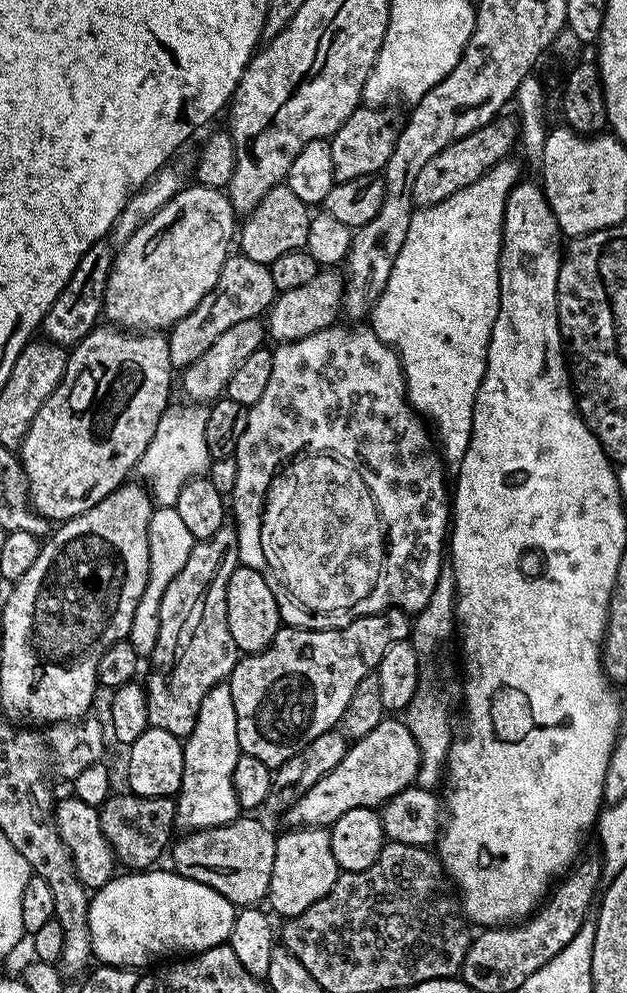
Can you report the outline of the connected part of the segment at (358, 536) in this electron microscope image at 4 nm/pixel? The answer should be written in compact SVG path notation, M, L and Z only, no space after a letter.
M327 453L304 454L277 473L264 504L261 543L275 583L312 612L349 609L370 594L386 555L386 532L355 467Z

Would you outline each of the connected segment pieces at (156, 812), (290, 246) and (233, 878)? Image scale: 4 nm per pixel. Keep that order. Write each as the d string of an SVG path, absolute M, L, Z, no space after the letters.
M127 790L121 792L121 796L119 794L109 796L108 801L98 809L102 822L102 834L106 834L106 842L110 842L113 854L123 867L125 864L125 869L151 869L155 865L152 863L163 852L165 855L169 851L170 841L173 839L172 832L174 833L176 828L176 801L171 796L134 796Z
M287 183L274 186L266 190L266 194L254 206L254 210L243 217L238 228L239 255L252 259L253 262L262 262L270 265L274 258L282 254L290 254L307 249L306 234L310 234L310 222L313 213L309 205L302 202L302 198L294 195Z
M244 814L230 824L223 824L217 828L203 828L181 835L181 840L177 839L170 848L171 867L179 876L185 876L194 882L202 882L202 886L210 886L210 890L218 890L218 894L222 894L231 904L259 905L270 890L270 874L274 874L277 833L271 832L262 821L255 820L252 816L255 815Z

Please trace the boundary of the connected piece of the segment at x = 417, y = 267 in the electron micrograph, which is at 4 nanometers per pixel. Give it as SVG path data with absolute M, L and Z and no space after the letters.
M512 158L499 160L493 168L486 170L486 174L482 174L482 178L478 178L478 182L466 186L466 190L458 190L458 194L450 194L450 198L429 208L413 211L412 221L406 230L406 242L402 242L402 250L398 250L394 270L390 270L390 278L370 313L370 327L376 331L378 338L382 338L382 342L386 342L391 348L396 349L400 356L400 364L404 367L404 381L408 387L408 403L434 429L439 455L448 466L459 466L466 454L466 446L470 446L470 434L474 426L474 402L478 394L478 386L482 382L484 371L488 365L488 343L494 326L494 318L500 309L500 235L504 233L504 201L507 200L510 190L522 176L520 168L514 160Z

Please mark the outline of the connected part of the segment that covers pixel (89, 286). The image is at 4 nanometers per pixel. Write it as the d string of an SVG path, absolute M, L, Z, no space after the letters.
M107 239L94 242L94 246L90 246L90 250L82 254L74 274L70 274L68 284L60 291L60 296L54 298L50 310L46 310L42 332L53 344L75 346L101 323L104 310L104 287L108 275L112 273L114 259L114 248L111 248L108 243Z

